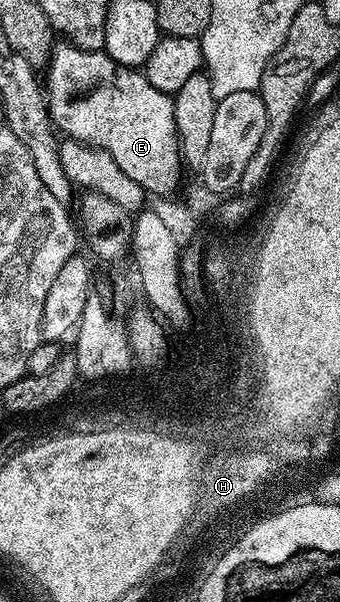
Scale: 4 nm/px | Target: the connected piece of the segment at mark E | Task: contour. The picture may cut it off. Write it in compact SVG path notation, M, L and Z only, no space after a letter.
M68 48L68 53L56 51L45 70L45 94L48 111L54 128L64 138L83 141L94 149L104 149L141 187L151 195L171 195L177 185L177 177L184 166L179 152L177 123L173 119L174 96L157 91L153 83L139 69L119 65L106 51L90 53L84 49Z

